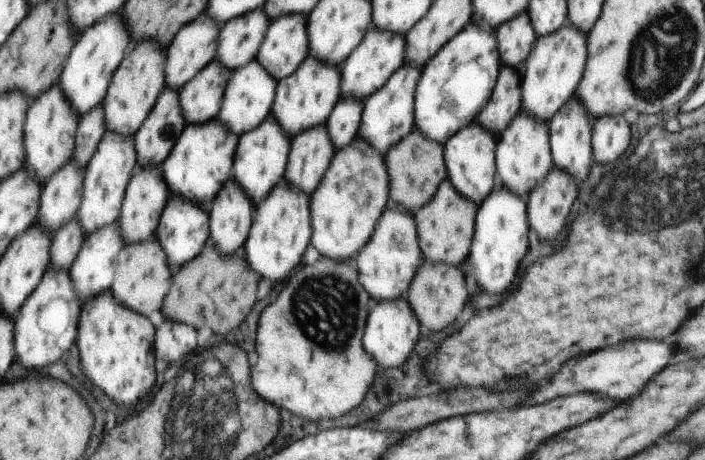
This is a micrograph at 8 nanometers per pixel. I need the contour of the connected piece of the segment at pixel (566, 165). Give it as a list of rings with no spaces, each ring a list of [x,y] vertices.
[[[571,98],[548,121],[555,168],[561,168],[580,182],[587,178],[591,166],[589,136],[593,136],[593,131],[585,112],[583,104],[579,104],[577,98]]]

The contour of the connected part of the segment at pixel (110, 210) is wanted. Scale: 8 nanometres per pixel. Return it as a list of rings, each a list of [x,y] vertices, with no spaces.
[[[106,130],[97,152],[87,165],[83,204],[76,214],[81,218],[81,226],[87,232],[87,237],[118,222],[119,216],[122,215],[123,202],[127,198],[127,187],[130,186],[138,165],[139,150],[135,136],[119,136],[119,132]]]

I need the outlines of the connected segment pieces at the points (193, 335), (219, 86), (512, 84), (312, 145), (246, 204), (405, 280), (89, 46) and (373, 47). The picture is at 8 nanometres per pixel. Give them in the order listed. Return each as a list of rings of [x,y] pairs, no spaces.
[[[165,322],[159,326],[159,336],[155,344],[155,352],[159,352],[159,360],[179,362],[183,356],[195,350],[197,346],[197,330],[187,324]]]
[[[213,60],[181,89],[181,110],[187,125],[205,124],[218,118],[233,75],[233,70]]]
[[[501,66],[501,68],[503,72],[499,72],[493,94],[475,120],[477,124],[483,124],[487,132],[493,132],[496,135],[505,131],[511,121],[517,117],[522,104],[522,88],[519,82],[521,73],[519,70],[513,72],[513,68],[507,68],[507,66]]]
[[[326,123],[307,128],[291,138],[289,162],[283,179],[291,188],[311,194],[325,176],[335,150]]]
[[[233,177],[219,192],[209,209],[211,238],[223,256],[233,256],[243,248],[251,226],[251,202],[243,184]]]
[[[394,203],[391,208],[387,208],[381,218],[375,222],[375,228],[369,237],[369,240],[363,245],[361,251],[353,257],[358,272],[360,273],[359,284],[366,289],[376,300],[393,300],[404,297],[409,290],[410,283],[413,282],[414,275],[423,263],[422,250],[418,246],[418,228],[413,214],[407,212],[405,208],[400,208]]]
[[[119,14],[107,16],[107,20],[101,20],[101,24],[95,24],[95,28],[89,28],[81,36],[58,82],[63,92],[67,92],[67,100],[71,100],[71,104],[75,106],[75,112],[79,112],[79,118],[89,114],[95,106],[99,106],[106,99],[115,72],[133,48],[129,42],[129,30],[125,28],[125,22]]]
[[[371,26],[362,42],[350,52],[349,58],[339,65],[342,72],[342,96],[353,96],[364,100],[389,82],[390,76],[402,66],[406,56],[406,37],[377,30]]]

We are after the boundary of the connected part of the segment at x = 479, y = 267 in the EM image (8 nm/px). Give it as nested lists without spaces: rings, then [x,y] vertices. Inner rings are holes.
[[[502,185],[479,203],[471,252],[467,256],[467,264],[471,266],[469,276],[475,280],[479,290],[497,296],[511,286],[519,260],[527,250],[527,220],[527,201],[524,198],[519,200],[519,196]]]

